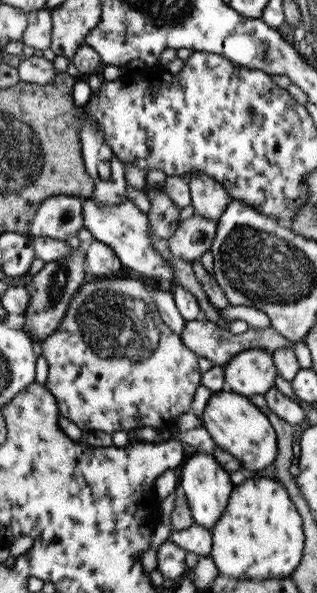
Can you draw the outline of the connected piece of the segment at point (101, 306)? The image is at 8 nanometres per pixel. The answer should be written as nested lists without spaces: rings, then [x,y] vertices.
[[[88,272],[84,274],[84,281],[68,302],[64,317],[60,320],[58,327],[48,337],[41,339],[38,343],[41,349],[40,354],[47,363],[47,378],[43,384],[44,387],[54,396],[60,415],[72,421],[84,433],[93,430],[98,430],[105,434],[111,434],[114,431],[130,432],[132,429],[140,429],[140,427],[151,427],[167,433],[176,425],[178,417],[190,409],[194,389],[198,387],[199,379],[201,378],[201,371],[197,364],[198,355],[184,347],[179,335],[175,334],[160,319],[154,304],[150,301],[146,286],[142,283],[134,279],[111,276],[111,273],[101,277],[88,274]]]

